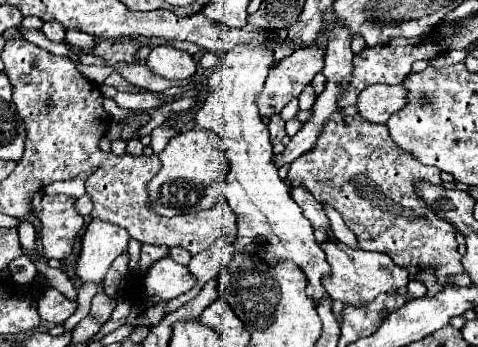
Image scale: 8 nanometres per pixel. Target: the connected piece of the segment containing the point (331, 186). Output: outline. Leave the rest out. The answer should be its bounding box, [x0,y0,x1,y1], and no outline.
[287,110,461,294]

